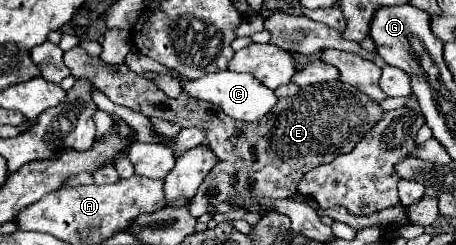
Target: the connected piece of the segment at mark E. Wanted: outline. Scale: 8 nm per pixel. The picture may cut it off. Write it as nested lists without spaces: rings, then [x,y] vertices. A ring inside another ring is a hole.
[[[82,48],[64,52],[64,64],[76,78],[92,80],[114,104],[136,110],[144,116],[160,116],[176,122],[182,128],[196,124],[204,130],[206,144],[220,158],[206,180],[200,184],[190,202],[192,216],[208,212],[208,204],[218,206],[230,198],[288,198],[296,192],[296,182],[312,168],[332,162],[336,156],[350,152],[362,136],[370,132],[382,118],[384,110],[360,90],[344,82],[324,82],[300,88],[296,96],[280,98],[276,106],[256,122],[232,120],[220,108],[198,100],[182,90],[178,98],[168,98],[158,86],[140,74],[128,70],[124,64],[106,66],[100,58],[88,56]]]

